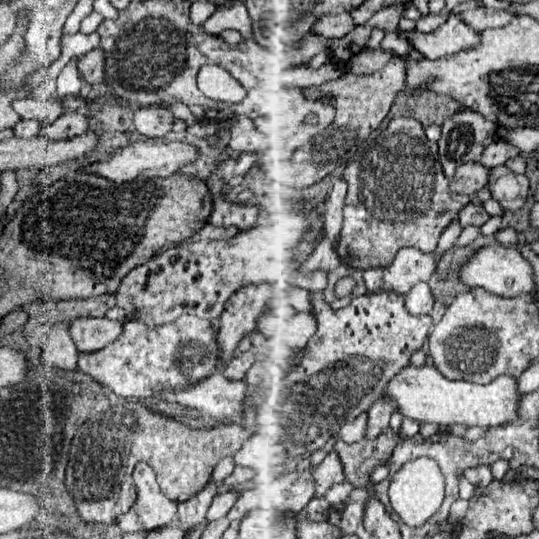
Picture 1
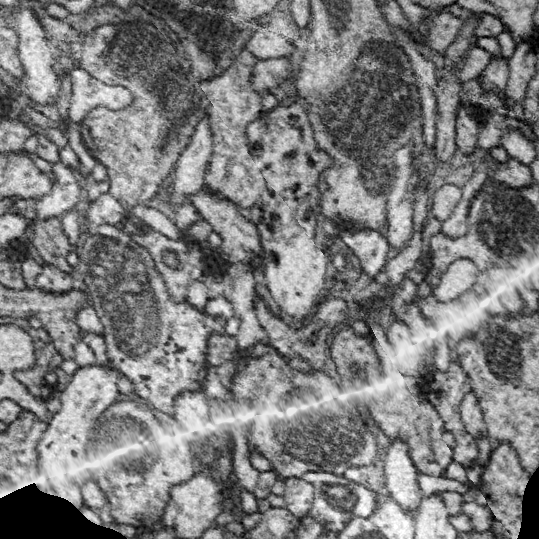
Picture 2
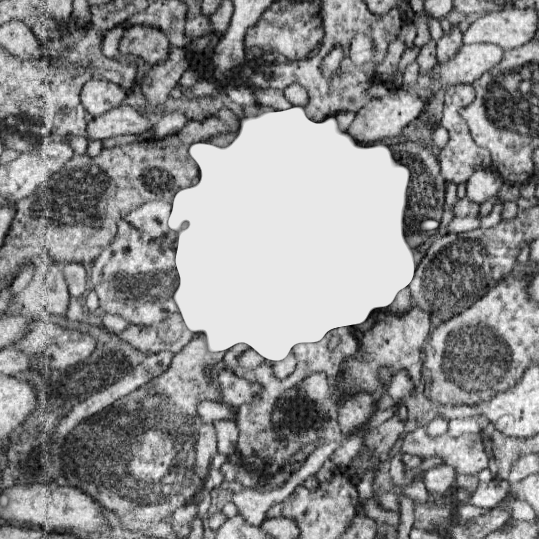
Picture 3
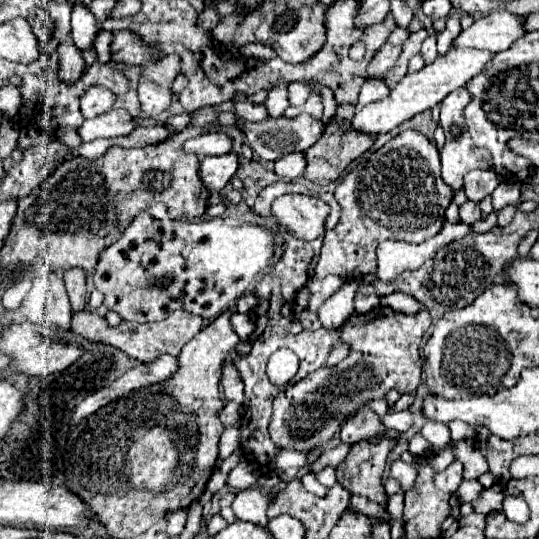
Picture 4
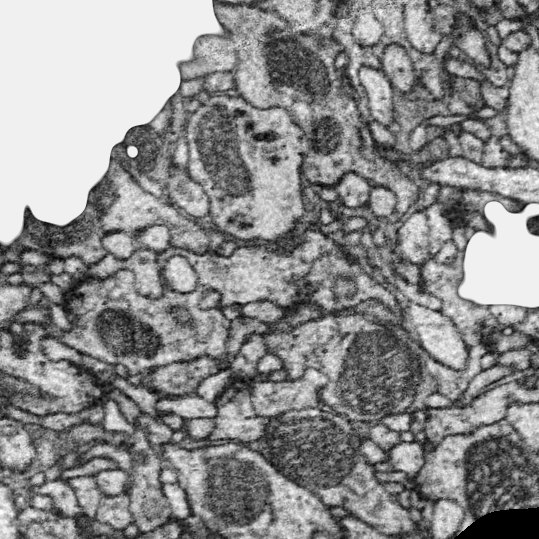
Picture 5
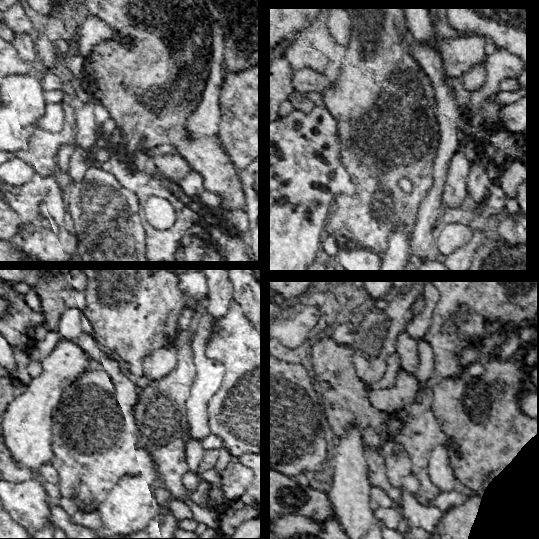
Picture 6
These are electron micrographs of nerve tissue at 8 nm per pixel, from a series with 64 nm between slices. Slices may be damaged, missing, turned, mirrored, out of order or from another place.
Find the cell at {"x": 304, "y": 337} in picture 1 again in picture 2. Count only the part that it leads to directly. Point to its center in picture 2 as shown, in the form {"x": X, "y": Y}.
{"x": 196, "y": 296}

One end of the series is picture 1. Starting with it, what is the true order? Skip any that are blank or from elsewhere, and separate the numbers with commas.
1, 2, 6, 4, 3, 5

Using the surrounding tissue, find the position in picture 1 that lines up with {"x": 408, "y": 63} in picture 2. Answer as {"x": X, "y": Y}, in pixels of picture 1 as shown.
{"x": 32, "y": 198}

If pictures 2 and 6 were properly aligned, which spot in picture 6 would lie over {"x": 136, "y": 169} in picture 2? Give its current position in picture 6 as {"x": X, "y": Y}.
{"x": 138, "y": 116}

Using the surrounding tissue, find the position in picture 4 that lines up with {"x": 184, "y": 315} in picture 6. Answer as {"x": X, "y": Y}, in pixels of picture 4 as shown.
{"x": 355, "y": 305}

